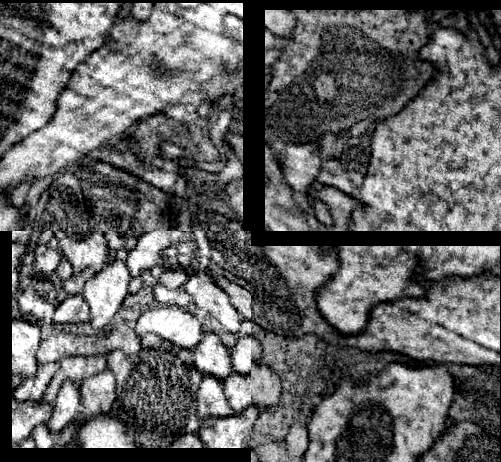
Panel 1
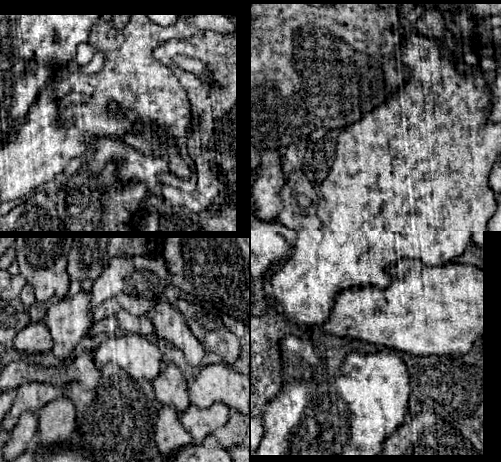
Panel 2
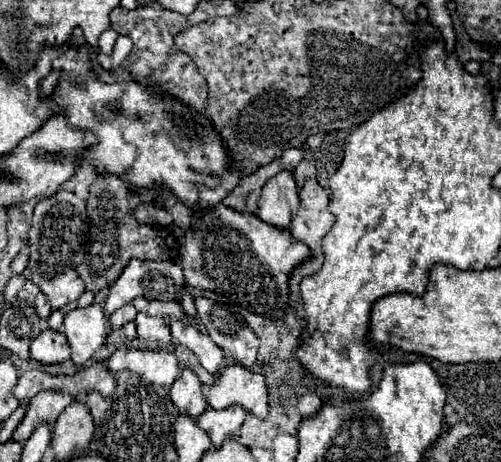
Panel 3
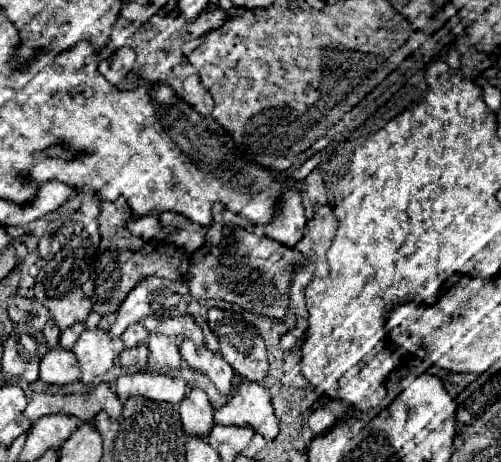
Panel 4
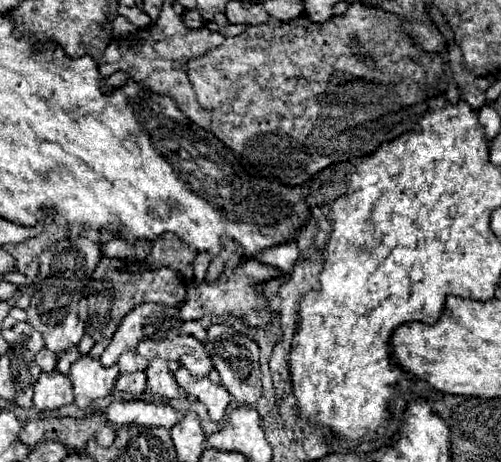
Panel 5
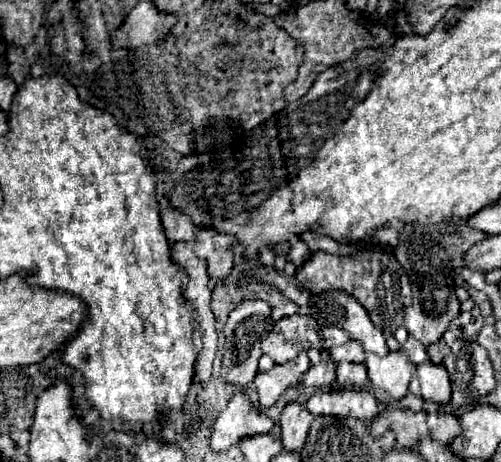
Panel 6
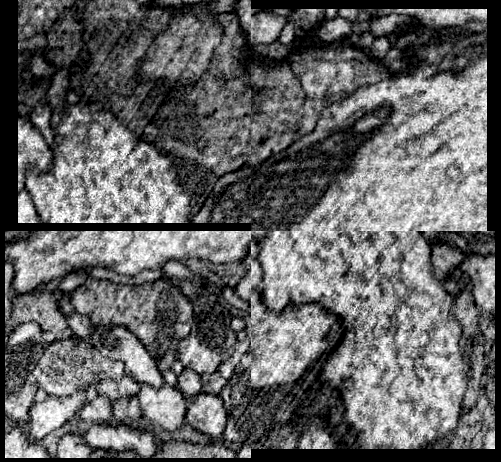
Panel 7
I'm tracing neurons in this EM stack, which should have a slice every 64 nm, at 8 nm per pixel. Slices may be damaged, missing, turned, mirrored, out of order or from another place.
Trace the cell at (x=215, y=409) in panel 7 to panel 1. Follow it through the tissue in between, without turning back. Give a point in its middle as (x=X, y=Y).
(x=75, y=311)

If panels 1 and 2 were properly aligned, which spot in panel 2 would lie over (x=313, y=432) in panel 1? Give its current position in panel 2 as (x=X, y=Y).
(x=269, y=416)

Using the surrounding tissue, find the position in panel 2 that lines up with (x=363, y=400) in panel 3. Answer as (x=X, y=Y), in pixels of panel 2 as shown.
(x=329, y=392)

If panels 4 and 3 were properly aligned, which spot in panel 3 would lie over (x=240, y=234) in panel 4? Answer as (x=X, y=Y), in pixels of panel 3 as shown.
(x=233, y=222)

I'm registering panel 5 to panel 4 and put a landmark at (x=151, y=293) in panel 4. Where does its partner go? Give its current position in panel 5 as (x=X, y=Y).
(x=146, y=312)

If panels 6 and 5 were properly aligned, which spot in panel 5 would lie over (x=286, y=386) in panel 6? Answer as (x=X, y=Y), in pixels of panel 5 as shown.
(x=197, y=406)

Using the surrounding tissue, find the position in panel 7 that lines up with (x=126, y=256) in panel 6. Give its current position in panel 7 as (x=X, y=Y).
(x=392, y=274)

